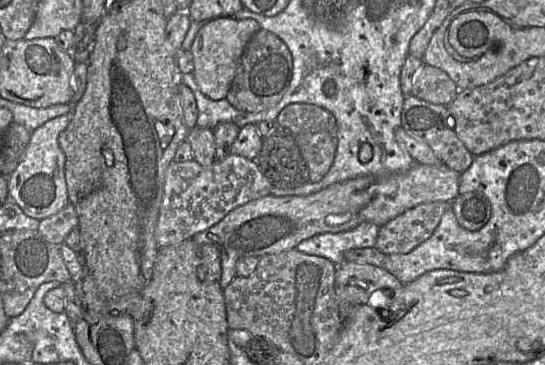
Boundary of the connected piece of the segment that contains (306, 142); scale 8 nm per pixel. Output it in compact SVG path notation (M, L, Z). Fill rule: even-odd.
M291 103L280 111L275 123L288 129L295 138L308 166L309 181L320 181L329 171L337 150L336 121L333 114L314 104Z

